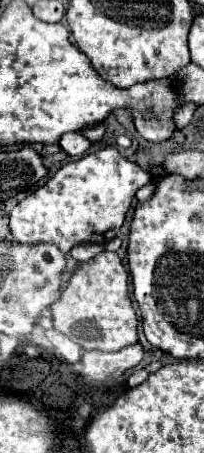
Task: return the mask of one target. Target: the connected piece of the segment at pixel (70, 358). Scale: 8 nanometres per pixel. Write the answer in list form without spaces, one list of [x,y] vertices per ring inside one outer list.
[[[49,329],[45,333],[47,333],[47,339],[53,343],[57,355],[63,357],[67,363],[77,363],[83,357],[83,349],[75,341],[71,341],[69,337],[65,337],[63,333],[59,333],[55,329]]]

